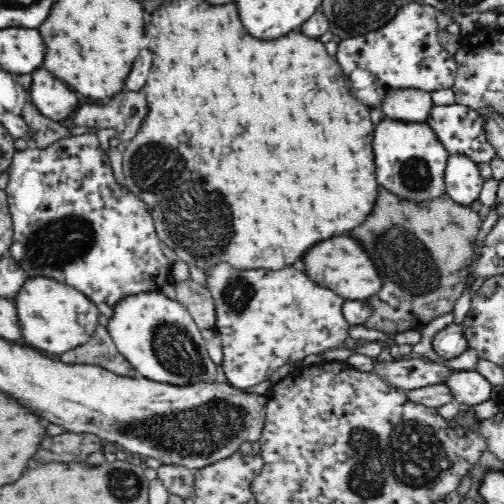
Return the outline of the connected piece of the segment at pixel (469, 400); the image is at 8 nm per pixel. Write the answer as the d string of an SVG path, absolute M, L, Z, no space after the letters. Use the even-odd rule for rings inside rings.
M478 370L456 371L445 384L453 388L457 401L464 405L473 406L486 402L492 398L494 392L490 379Z

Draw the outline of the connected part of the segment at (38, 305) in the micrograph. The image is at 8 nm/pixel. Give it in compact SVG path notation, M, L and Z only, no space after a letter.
M28 279L14 301L17 304L25 342L46 354L65 354L69 350L84 347L85 344L93 342L102 328L97 322L100 311L90 297L54 279Z

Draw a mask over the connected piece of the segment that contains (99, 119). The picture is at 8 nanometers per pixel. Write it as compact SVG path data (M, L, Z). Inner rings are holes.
M128 92L116 95L106 104L87 103L75 114L78 127L92 129L113 128L118 131L120 142L130 142L138 135L148 118L150 106L142 92Z

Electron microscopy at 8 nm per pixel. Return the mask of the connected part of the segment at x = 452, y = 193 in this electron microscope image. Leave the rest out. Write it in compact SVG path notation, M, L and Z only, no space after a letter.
M452 156L449 160L448 170L446 170L447 194L463 207L472 207L480 198L480 192L485 180L480 175L478 164L472 162L466 156Z

